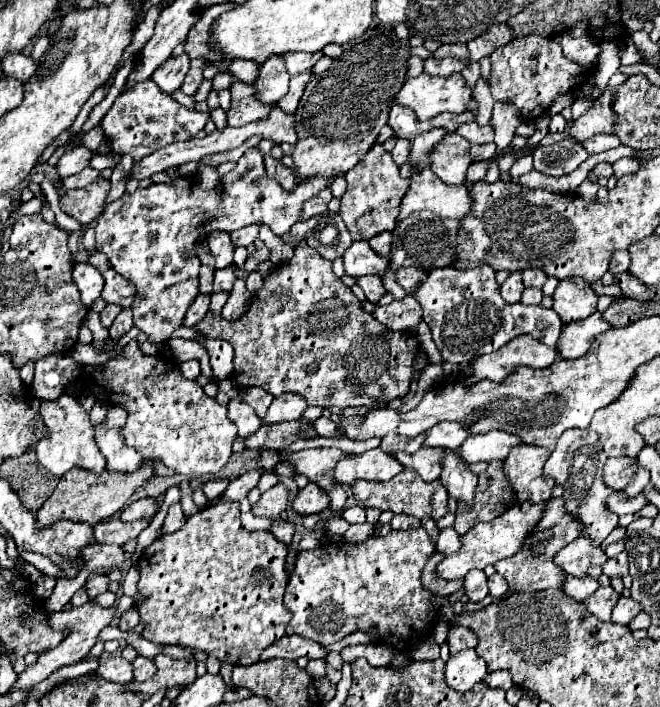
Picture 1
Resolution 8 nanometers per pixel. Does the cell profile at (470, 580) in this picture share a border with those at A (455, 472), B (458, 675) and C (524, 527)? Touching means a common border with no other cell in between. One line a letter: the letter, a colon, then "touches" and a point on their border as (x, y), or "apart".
A: apart
B: apart
C: touches (472, 569)

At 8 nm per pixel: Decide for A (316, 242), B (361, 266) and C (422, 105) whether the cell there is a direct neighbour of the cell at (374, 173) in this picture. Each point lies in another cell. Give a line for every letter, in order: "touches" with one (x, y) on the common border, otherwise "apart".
A: touches (345, 226)
B: touches (360, 239)
C: apart

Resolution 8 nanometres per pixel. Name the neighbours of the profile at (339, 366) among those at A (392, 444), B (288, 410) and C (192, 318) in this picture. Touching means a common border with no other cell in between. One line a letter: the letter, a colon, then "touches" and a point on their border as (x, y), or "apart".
A: apart
B: touches (294, 394)
C: touches (202, 319)

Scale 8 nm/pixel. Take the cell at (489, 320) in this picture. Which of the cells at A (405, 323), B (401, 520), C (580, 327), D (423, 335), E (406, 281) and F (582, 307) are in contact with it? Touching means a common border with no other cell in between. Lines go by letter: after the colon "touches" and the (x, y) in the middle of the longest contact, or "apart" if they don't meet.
A: touches (419, 305)
B: apart
C: touches (560, 336)
D: touches (433, 339)
E: touches (421, 283)
F: touches (558, 315)

